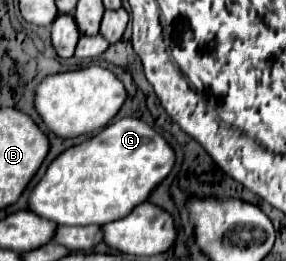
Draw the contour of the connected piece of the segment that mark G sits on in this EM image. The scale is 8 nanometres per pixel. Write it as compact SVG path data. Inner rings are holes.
M137 118L107 124L81 144L63 150L33 186L27 210L53 224L107 224L127 216L171 172L175 154L161 134Z

